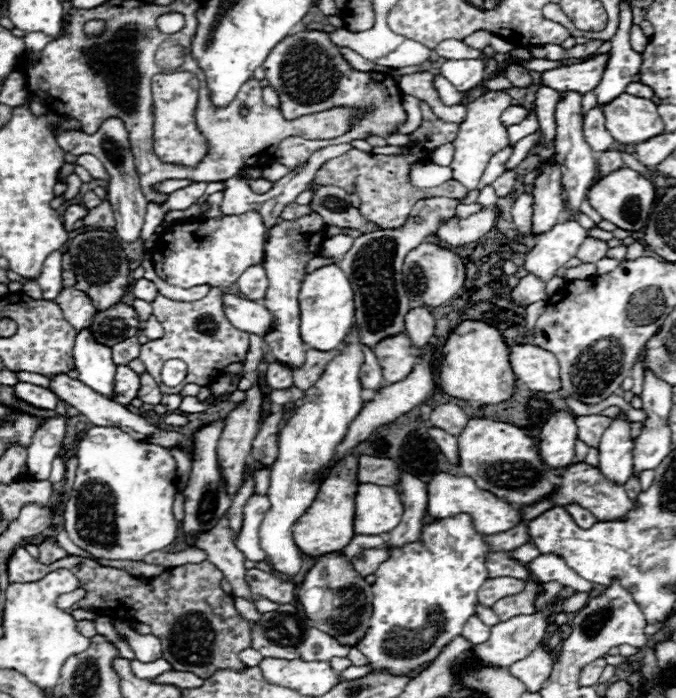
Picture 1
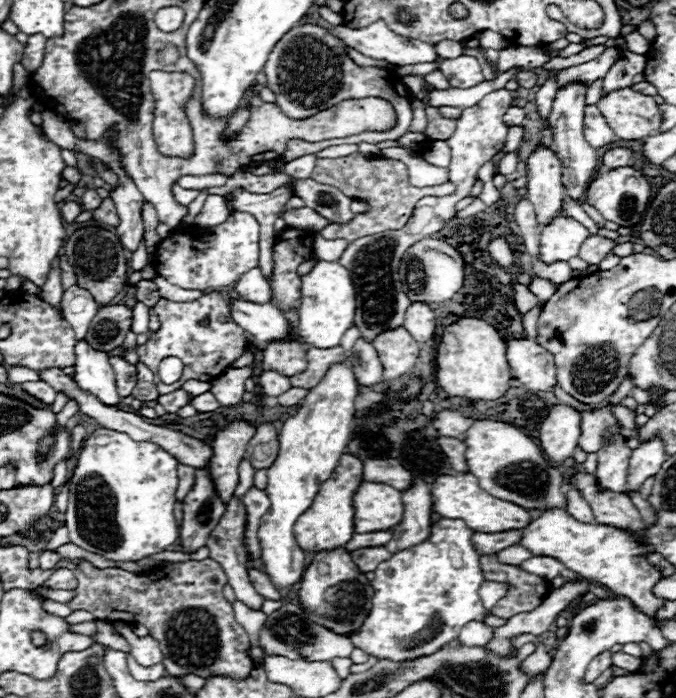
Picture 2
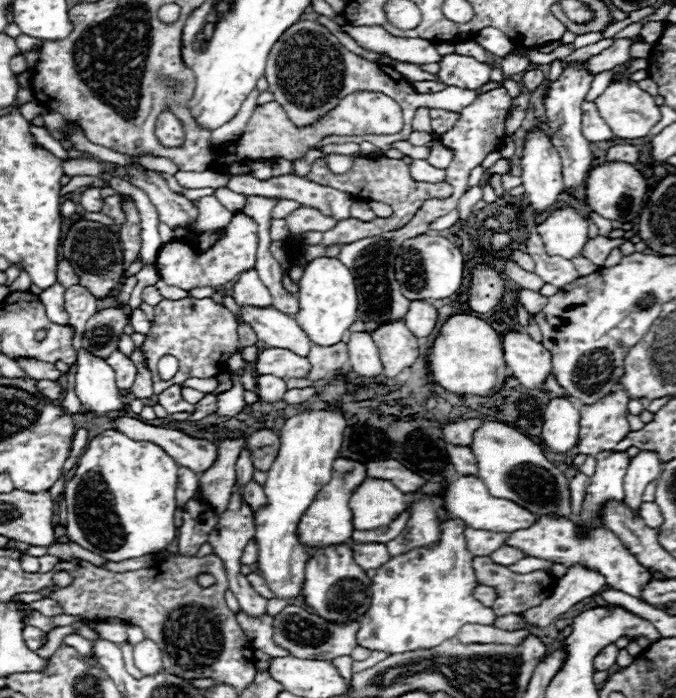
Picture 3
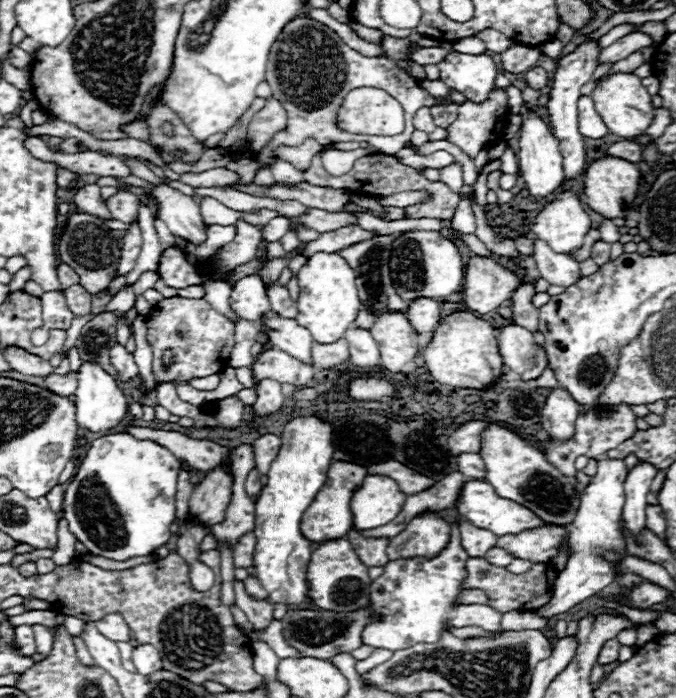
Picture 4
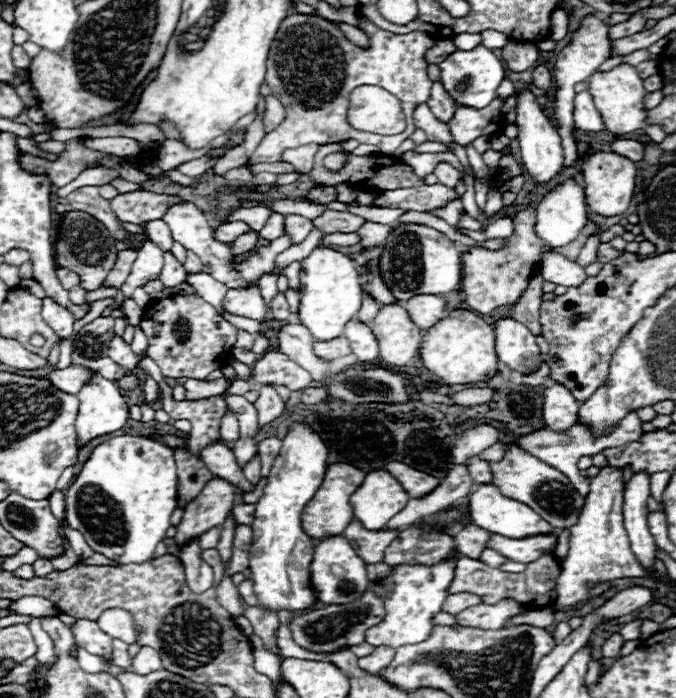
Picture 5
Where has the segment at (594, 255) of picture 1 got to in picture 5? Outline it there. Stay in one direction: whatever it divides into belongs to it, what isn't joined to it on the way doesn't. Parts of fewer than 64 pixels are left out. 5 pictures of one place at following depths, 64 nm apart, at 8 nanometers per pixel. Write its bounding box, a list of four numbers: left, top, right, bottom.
[598,242,620,264]

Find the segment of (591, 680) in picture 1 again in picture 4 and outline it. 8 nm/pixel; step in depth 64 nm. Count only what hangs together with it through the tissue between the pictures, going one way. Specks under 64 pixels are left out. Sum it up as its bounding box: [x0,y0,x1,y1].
[598,638,620,664]

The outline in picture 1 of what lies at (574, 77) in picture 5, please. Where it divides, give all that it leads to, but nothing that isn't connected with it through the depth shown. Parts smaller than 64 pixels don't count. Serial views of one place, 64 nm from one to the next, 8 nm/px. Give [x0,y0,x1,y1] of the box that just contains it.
[554,92,596,216]

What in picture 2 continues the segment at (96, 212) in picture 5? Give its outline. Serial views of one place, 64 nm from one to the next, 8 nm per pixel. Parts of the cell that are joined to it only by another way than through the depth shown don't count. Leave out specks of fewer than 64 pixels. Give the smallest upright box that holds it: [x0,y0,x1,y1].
[82,190,102,210]

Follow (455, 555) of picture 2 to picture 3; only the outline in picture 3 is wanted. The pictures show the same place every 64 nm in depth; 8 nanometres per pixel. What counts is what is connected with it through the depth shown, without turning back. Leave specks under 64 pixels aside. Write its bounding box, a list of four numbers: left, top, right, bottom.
[358,520,496,654]

